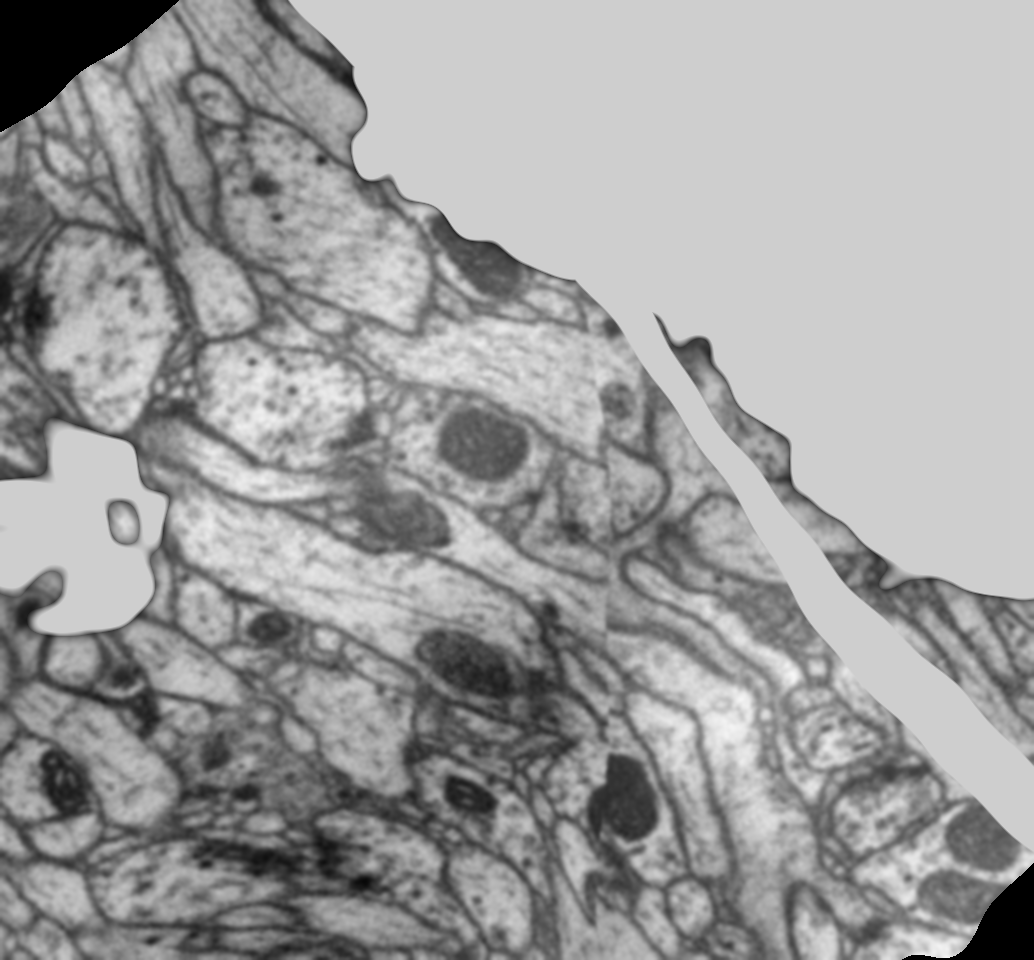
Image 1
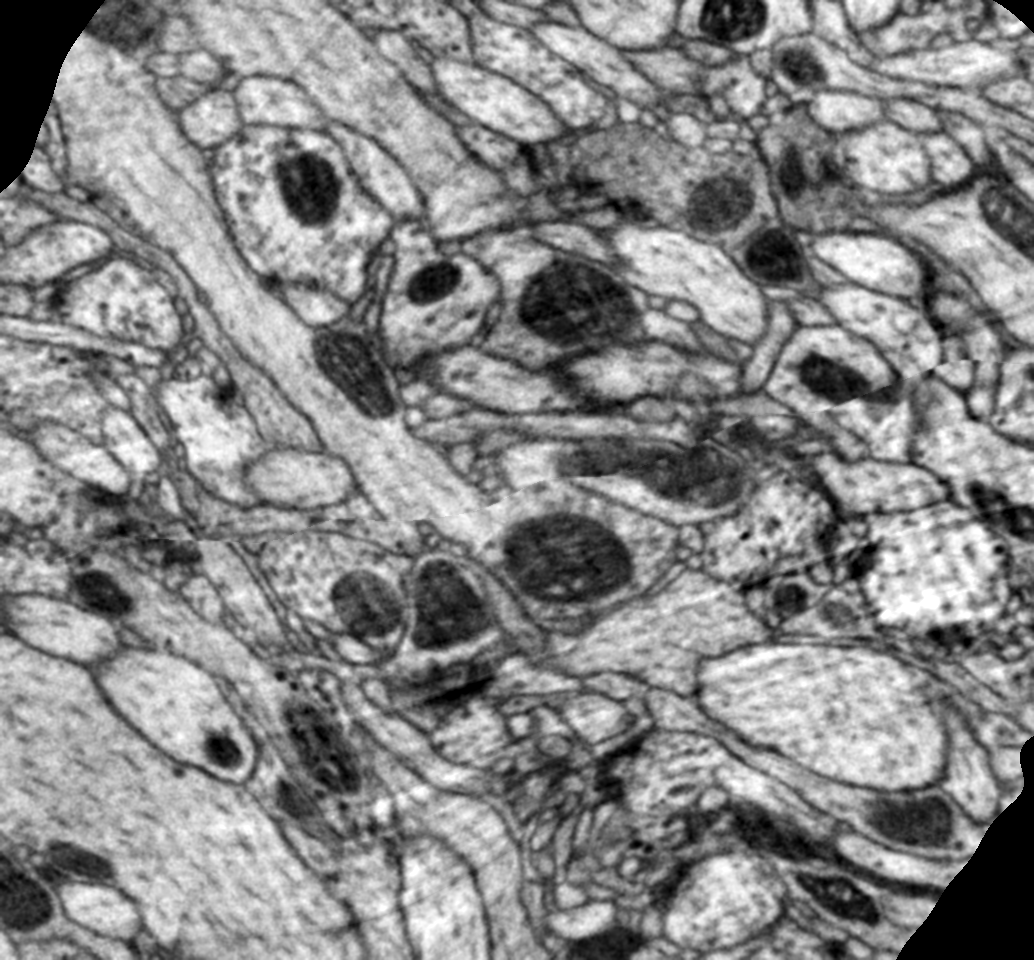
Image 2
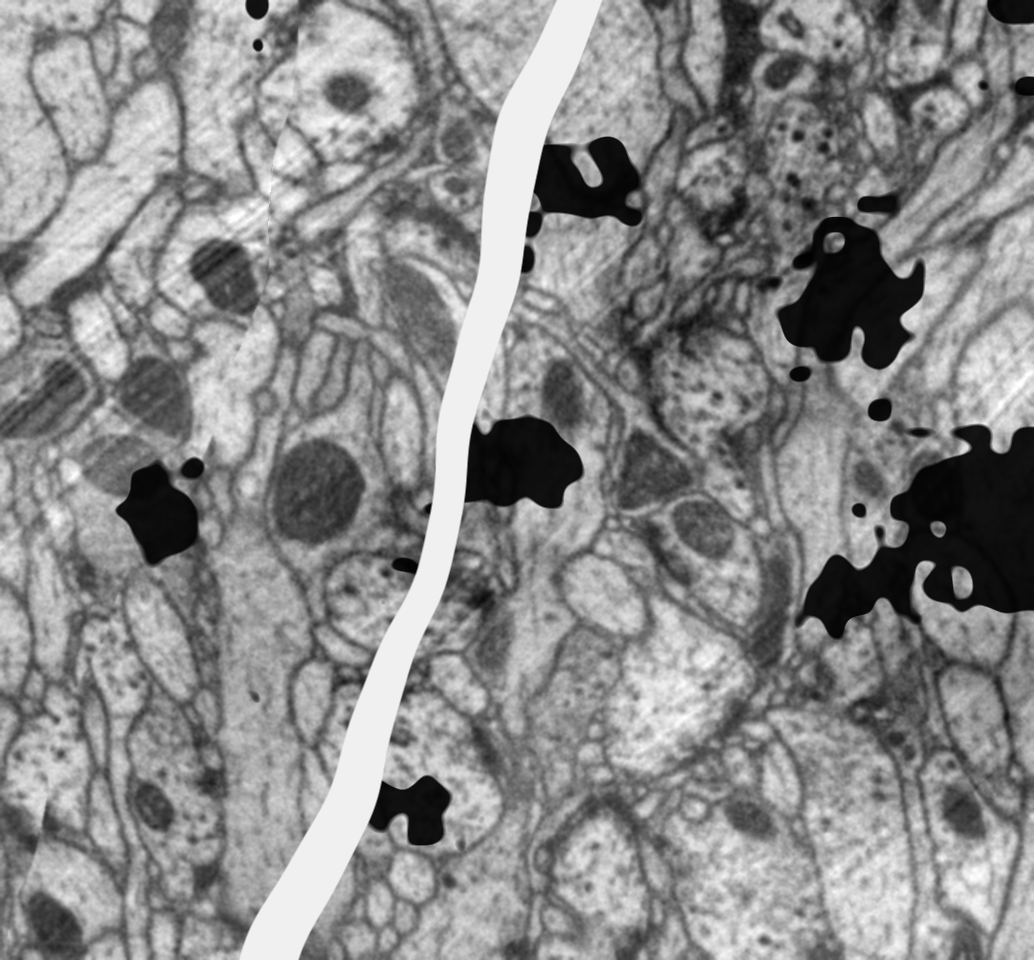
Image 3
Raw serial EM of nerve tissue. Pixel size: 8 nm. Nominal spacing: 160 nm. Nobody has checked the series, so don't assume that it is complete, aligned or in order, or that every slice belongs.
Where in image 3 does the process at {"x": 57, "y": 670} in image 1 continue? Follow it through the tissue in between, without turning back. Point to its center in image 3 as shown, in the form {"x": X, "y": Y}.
{"x": 90, "y": 325}

